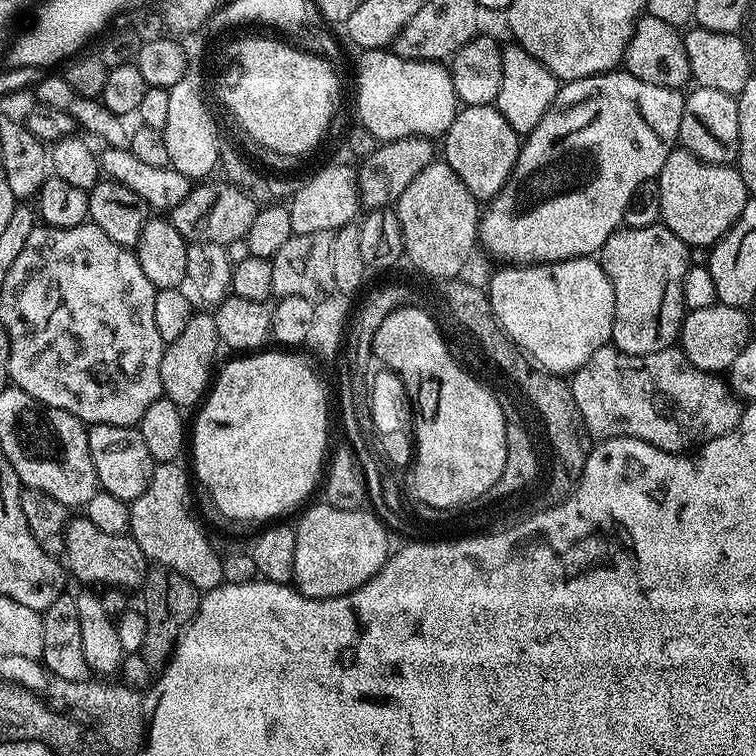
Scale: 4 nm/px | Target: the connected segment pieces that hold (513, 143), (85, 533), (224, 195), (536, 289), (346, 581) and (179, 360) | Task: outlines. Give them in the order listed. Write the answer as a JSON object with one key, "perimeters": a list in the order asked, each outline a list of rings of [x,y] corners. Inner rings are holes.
{"perimeters":[[[[469,104],[457,111],[454,122],[450,122],[448,131],[442,137],[442,160],[450,166],[450,170],[454,170],[454,174],[458,174],[458,178],[462,178],[462,182],[466,182],[466,190],[470,190],[470,194],[476,197],[477,201],[487,202],[500,193],[502,186],[506,186],[516,165],[521,143],[521,137],[517,136],[510,122],[502,118],[502,114],[495,106]]],[[[80,514],[78,518],[69,519],[66,534],[66,568],[84,583],[84,586],[96,586],[92,584],[104,584],[108,590],[139,589],[148,575],[150,561],[144,555],[144,551],[133,540],[131,535],[105,534],[90,522],[88,517]],[[68,560],[68,564],[67,564]]],[[[212,182],[197,183],[182,198],[182,202],[178,202],[176,206],[170,210],[170,219],[173,226],[178,230],[178,234],[182,234],[185,240],[189,242],[199,242],[202,244],[223,244],[227,246],[232,241],[245,239],[250,230],[250,225],[254,222],[258,211],[256,200],[243,190],[233,186],[229,182],[221,182],[222,184],[208,184]]],[[[577,256],[575,260],[556,260],[552,264],[525,263],[523,266],[502,266],[486,284],[486,291],[496,321],[504,333],[522,350],[526,350],[546,370],[571,374],[590,362],[594,350],[605,347],[612,338],[614,322],[614,290],[599,259]]],[[[327,502],[319,503],[301,518],[300,524],[295,525],[294,584],[303,596],[325,600],[353,592],[380,573],[390,549],[390,534],[382,530],[381,520],[371,510],[338,510]]],[[[200,310],[186,322],[186,330],[178,338],[167,341],[162,358],[162,386],[164,396],[172,400],[181,410],[195,409],[205,399],[214,380],[212,363],[216,360],[216,348],[221,347],[216,317],[211,311]]]]}

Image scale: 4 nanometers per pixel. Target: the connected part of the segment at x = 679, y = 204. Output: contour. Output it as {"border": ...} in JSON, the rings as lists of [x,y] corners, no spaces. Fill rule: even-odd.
{"border":[[[683,146],[673,148],[666,158],[658,177],[662,194],[662,210],[660,220],[679,240],[689,246],[711,246],[722,239],[730,230],[730,226],[742,214],[742,210],[750,203],[750,193],[746,182],[740,177],[739,167],[726,164],[711,164]]]}

